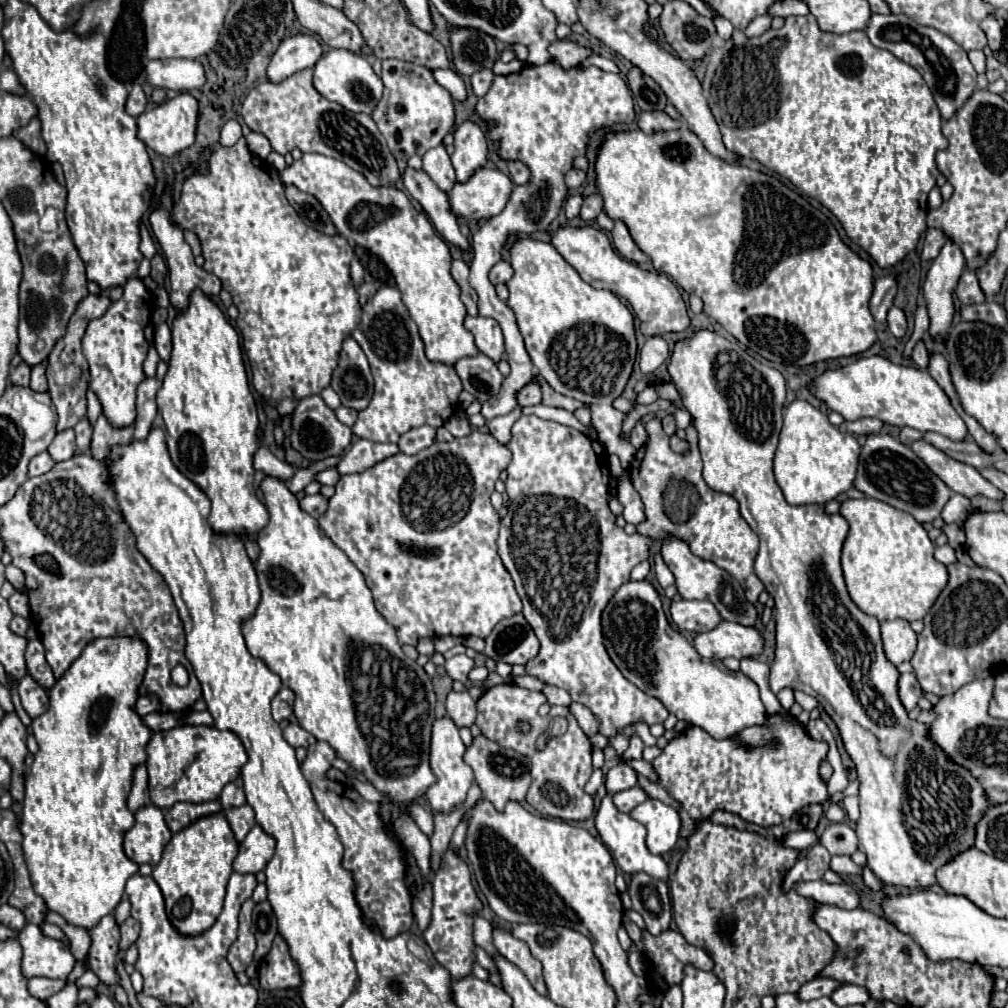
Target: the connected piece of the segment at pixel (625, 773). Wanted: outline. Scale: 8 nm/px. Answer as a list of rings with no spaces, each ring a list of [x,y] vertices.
[[[620,762],[618,766],[614,766],[614,768],[608,770],[608,774],[604,778],[604,784],[606,784],[606,790],[610,794],[614,794],[614,792],[628,790],[628,788],[636,786],[638,784],[638,778],[636,778],[634,770],[626,762]]]

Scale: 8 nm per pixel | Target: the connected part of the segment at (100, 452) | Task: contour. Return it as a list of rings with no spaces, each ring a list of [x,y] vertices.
[[[102,414],[94,426],[94,434],[92,434],[92,444],[90,444],[90,454],[100,460],[100,462],[108,462],[110,458],[110,450],[112,446],[124,446],[134,442],[132,436],[132,426],[126,428],[112,428],[110,422],[106,420],[106,416]]]

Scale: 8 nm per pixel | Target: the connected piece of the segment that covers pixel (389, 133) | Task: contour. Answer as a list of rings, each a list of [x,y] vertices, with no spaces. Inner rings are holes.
[[[396,58],[382,60],[384,96],[378,102],[372,120],[388,142],[396,160],[408,160],[412,154],[424,156],[426,150],[442,144],[444,136],[454,128],[454,102],[446,88],[438,86],[432,72],[424,66],[402,62]]]

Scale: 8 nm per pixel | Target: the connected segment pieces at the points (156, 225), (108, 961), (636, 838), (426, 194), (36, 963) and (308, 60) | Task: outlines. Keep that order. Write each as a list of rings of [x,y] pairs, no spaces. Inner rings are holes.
[[[168,188],[168,190],[164,192],[164,196],[162,196],[162,206],[150,214],[150,224],[152,224],[152,230],[154,230],[154,234],[156,234],[156,240],[160,242],[160,248],[164,250],[164,256],[166,256],[166,262],[168,262],[170,282],[172,282],[170,304],[174,306],[174,310],[176,310],[178,314],[182,314],[182,312],[186,312],[188,298],[190,298],[190,294],[192,294],[196,288],[202,290],[208,298],[212,298],[212,296],[216,296],[216,294],[220,292],[222,282],[220,282],[214,274],[210,274],[210,272],[206,272],[206,270],[202,270],[202,268],[196,266],[194,256],[192,256],[192,252],[190,252],[190,246],[186,244],[186,240],[184,240],[184,236],[182,236],[182,230],[170,220],[170,212],[172,212],[172,200],[170,200],[170,188]]]
[[[104,916],[96,928],[90,930],[92,946],[90,946],[90,968],[96,972],[102,984],[114,986],[118,984],[116,972],[116,954],[118,954],[118,938],[120,930],[112,916]]]
[[[610,794],[606,798],[602,798],[602,802],[600,802],[600,810],[596,812],[596,828],[600,832],[602,842],[610,850],[614,862],[622,868],[622,872],[626,872],[626,874],[646,872],[652,878],[658,878],[658,880],[664,880],[664,882],[668,880],[668,864],[664,862],[664,858],[650,854],[650,850],[646,848],[646,842],[644,842],[646,840],[646,828],[640,822],[632,820],[628,814],[620,814],[616,810],[616,806],[612,804]]]
[[[406,168],[406,172],[402,174],[402,180],[404,180],[406,190],[422,204],[424,212],[428,214],[428,218],[432,220],[432,224],[440,232],[440,236],[448,244],[456,246],[458,250],[470,252],[472,246],[458,228],[458,220],[456,220],[456,214],[452,214],[452,210],[450,210],[448,196],[430,180],[430,176],[422,170]]]
[[[26,924],[18,932],[18,942],[22,944],[22,974],[26,978],[68,978],[74,968],[76,958],[66,944],[46,938],[38,924]]]
[[[304,34],[286,38],[270,58],[270,64],[266,68],[268,82],[282,82],[300,70],[314,68],[320,56],[322,46],[316,38]]]

